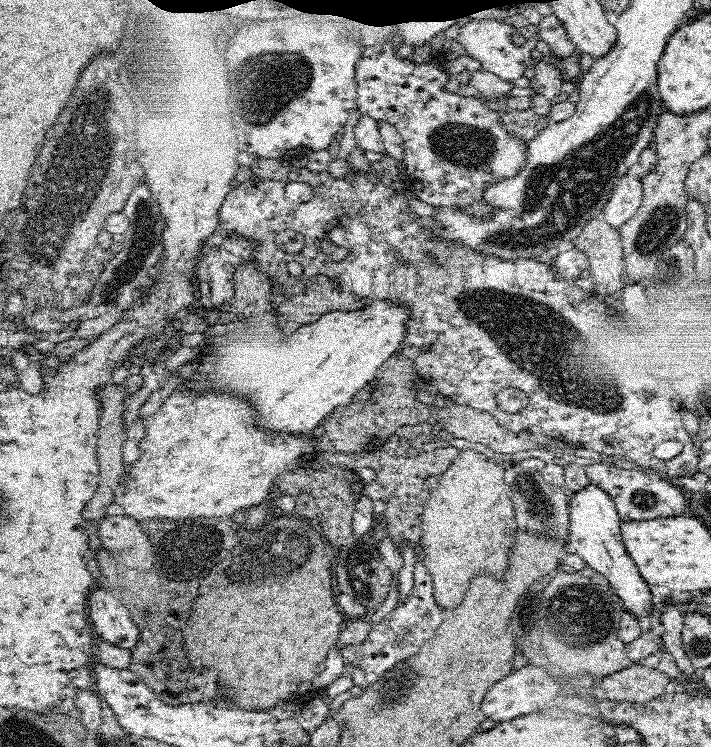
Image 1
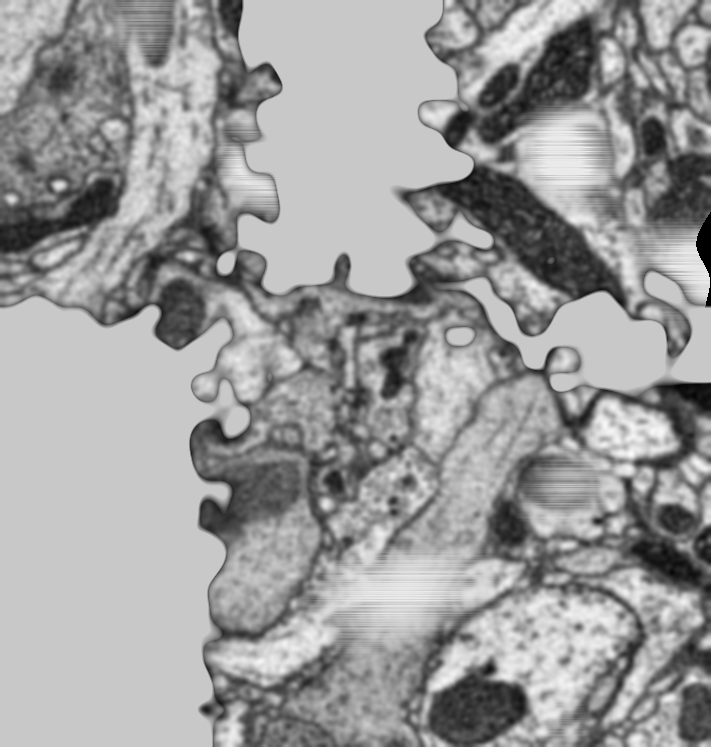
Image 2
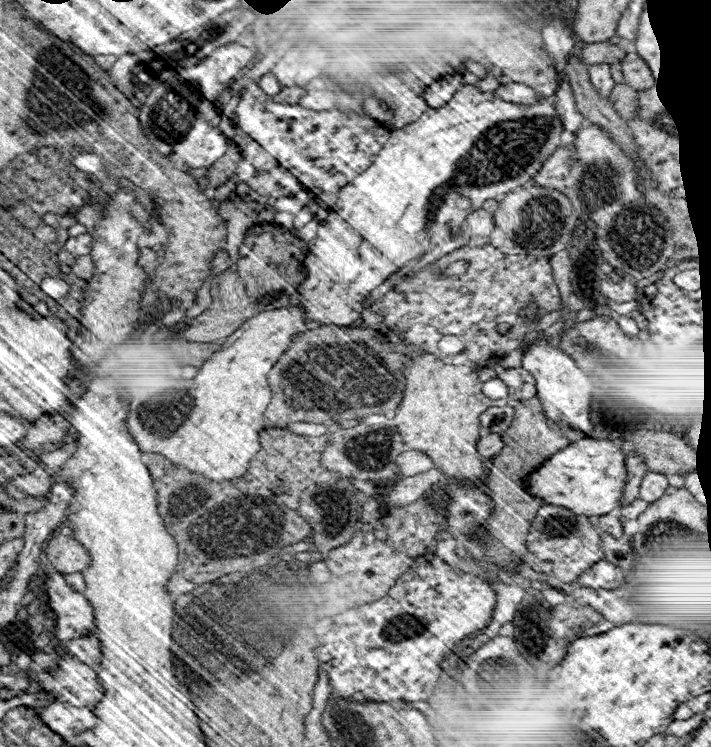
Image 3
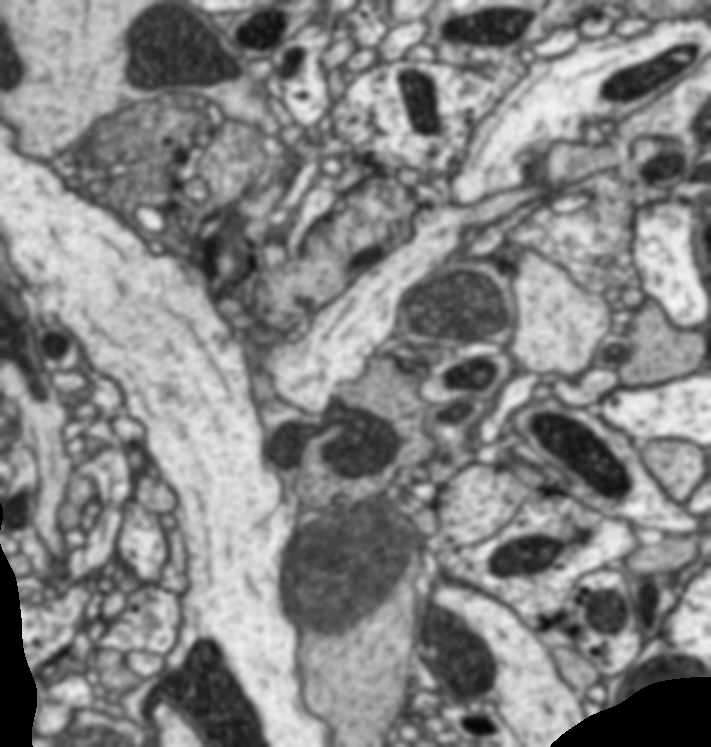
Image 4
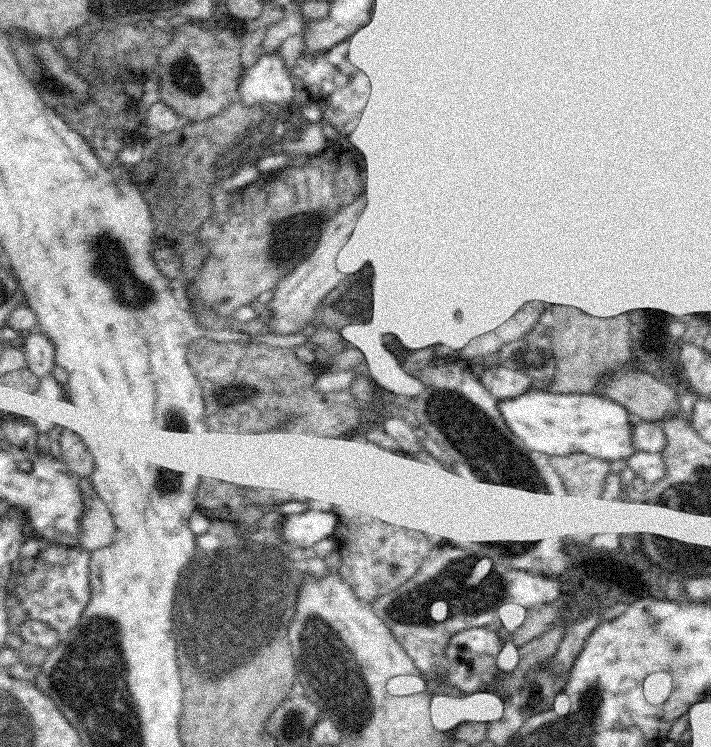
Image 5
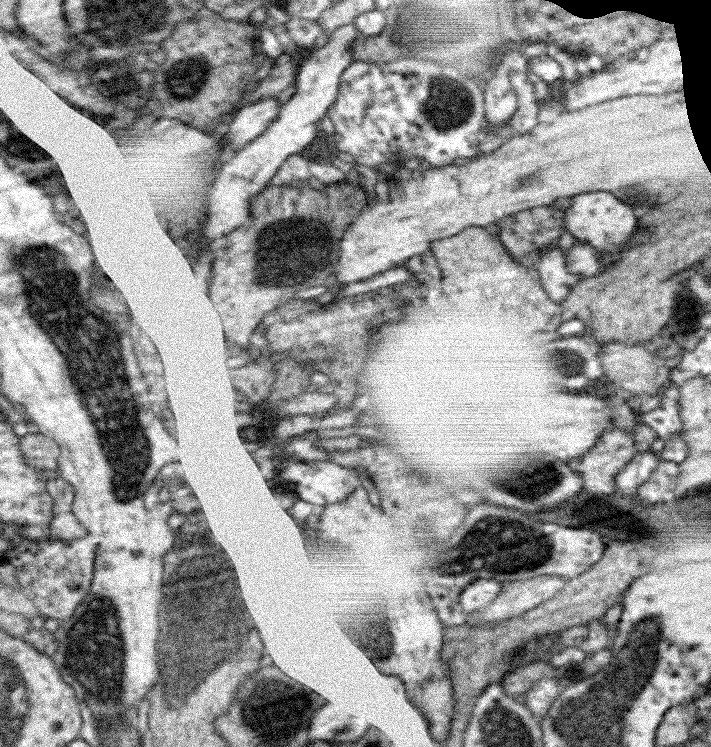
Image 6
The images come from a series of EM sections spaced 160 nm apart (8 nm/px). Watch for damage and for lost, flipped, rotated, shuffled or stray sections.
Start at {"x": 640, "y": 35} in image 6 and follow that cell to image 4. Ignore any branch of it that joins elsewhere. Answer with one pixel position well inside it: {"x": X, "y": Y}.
{"x": 511, "y": 29}

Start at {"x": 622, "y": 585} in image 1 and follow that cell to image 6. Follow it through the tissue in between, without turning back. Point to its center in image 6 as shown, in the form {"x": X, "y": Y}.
{"x": 600, "y": 220}

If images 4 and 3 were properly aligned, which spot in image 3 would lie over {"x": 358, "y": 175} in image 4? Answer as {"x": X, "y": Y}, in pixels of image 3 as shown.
{"x": 246, "y": 223}

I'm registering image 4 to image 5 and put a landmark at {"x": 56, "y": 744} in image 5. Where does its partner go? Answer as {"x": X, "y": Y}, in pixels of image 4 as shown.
{"x": 174, "y": 736}

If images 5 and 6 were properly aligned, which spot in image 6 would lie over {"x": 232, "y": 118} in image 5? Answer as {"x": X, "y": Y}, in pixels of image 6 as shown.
{"x": 245, "y": 135}

